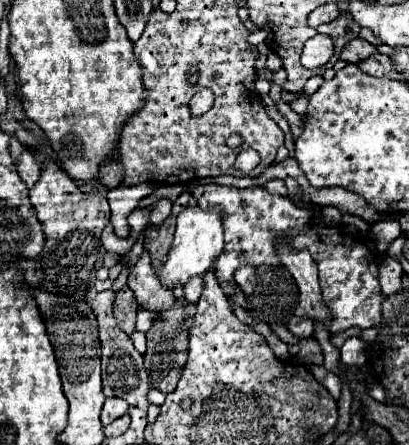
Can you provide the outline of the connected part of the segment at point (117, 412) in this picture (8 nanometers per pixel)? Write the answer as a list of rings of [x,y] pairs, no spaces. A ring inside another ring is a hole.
[[[119,397],[107,399],[105,405],[103,405],[103,411],[101,411],[101,423],[103,423],[103,425],[109,425],[111,421],[123,417],[123,415],[127,413],[127,409],[129,409],[129,407],[127,407],[125,399],[119,399]]]

